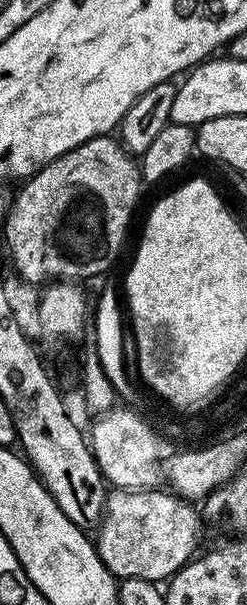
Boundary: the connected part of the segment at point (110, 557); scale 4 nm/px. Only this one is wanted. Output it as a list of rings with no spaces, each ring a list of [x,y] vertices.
[[[146,488],[144,490],[114,489],[105,500],[105,517],[95,530],[97,554],[113,577],[142,578],[148,582],[164,583],[173,577],[186,562],[198,553],[197,541],[201,538],[201,518],[192,501],[186,500],[168,489]]]

